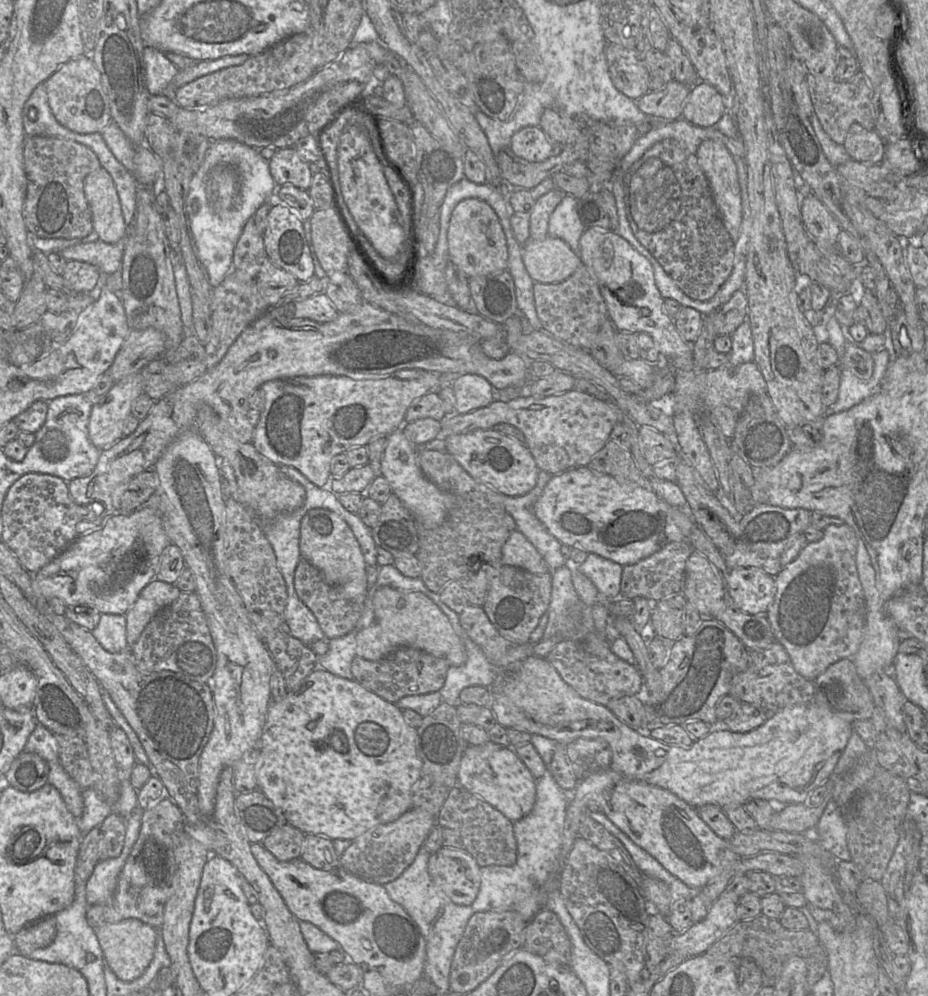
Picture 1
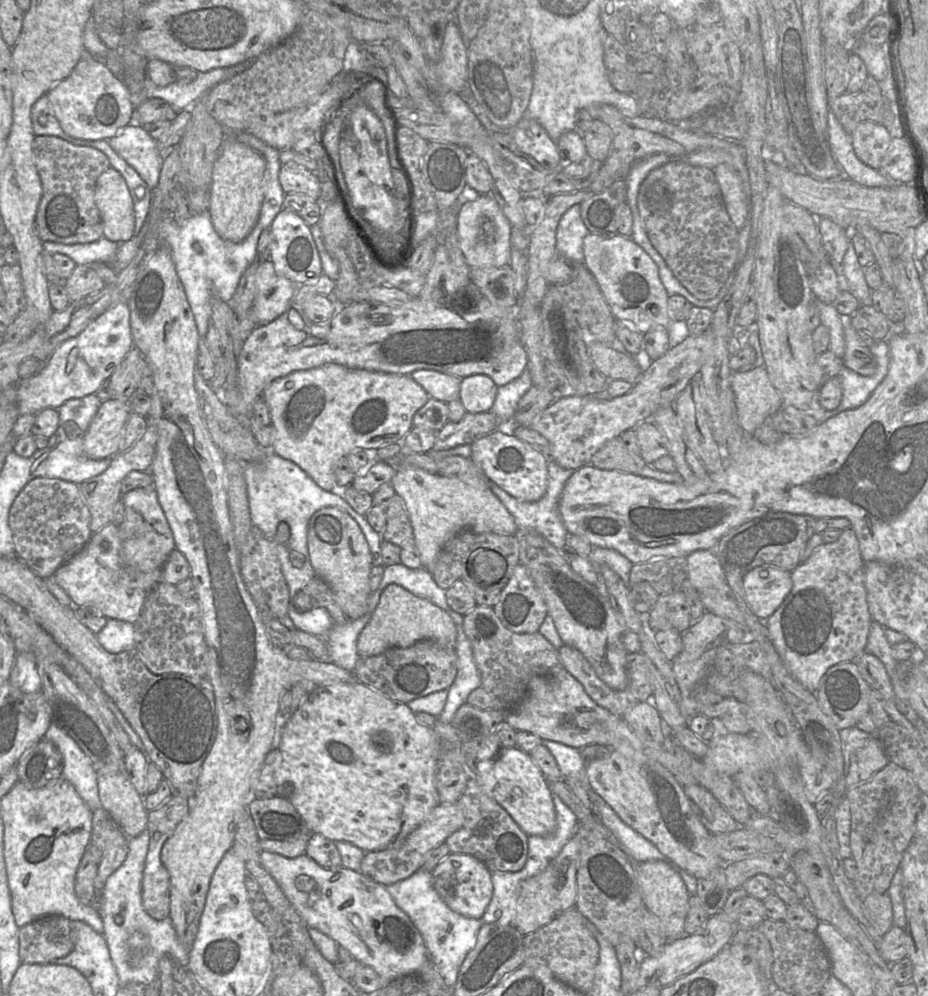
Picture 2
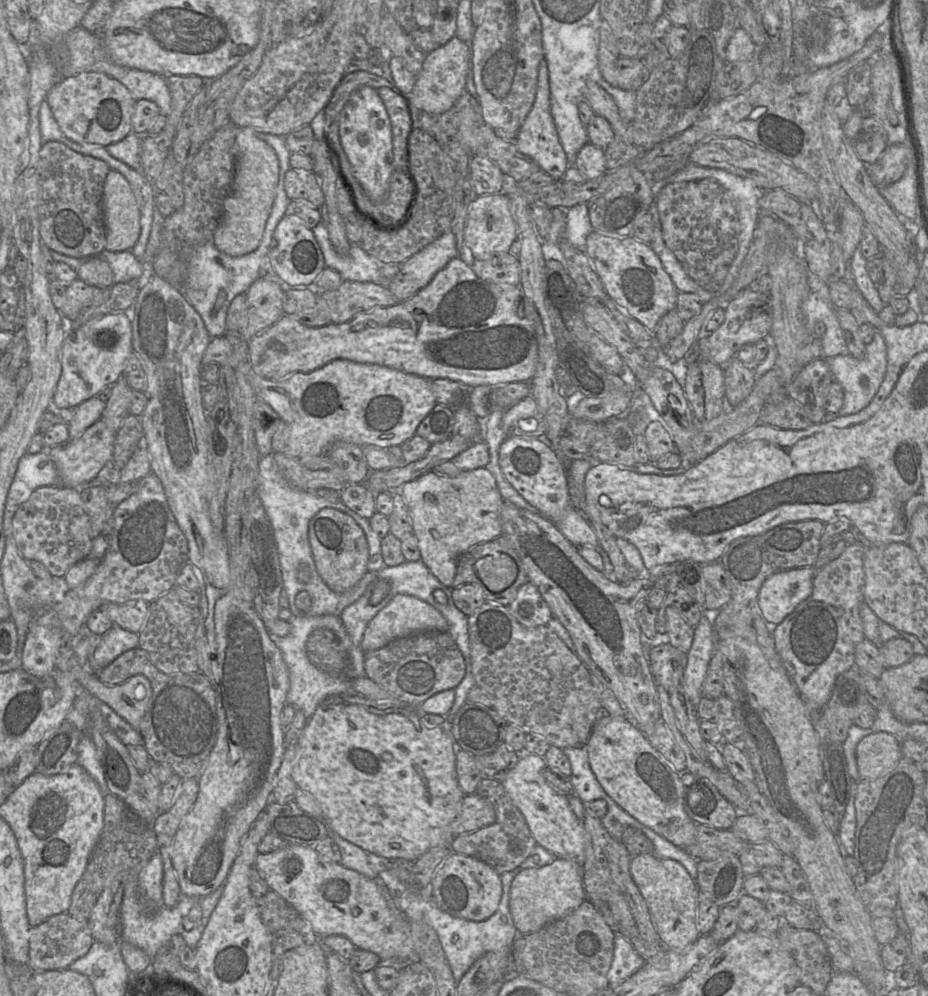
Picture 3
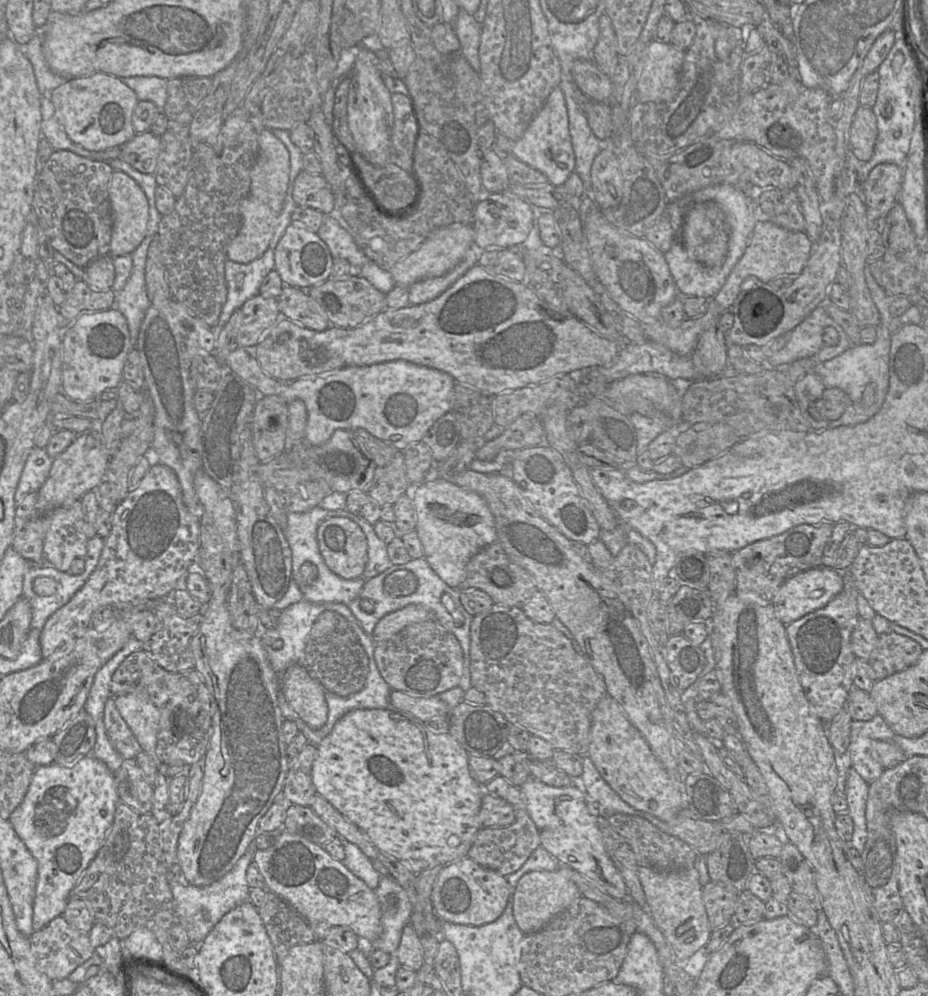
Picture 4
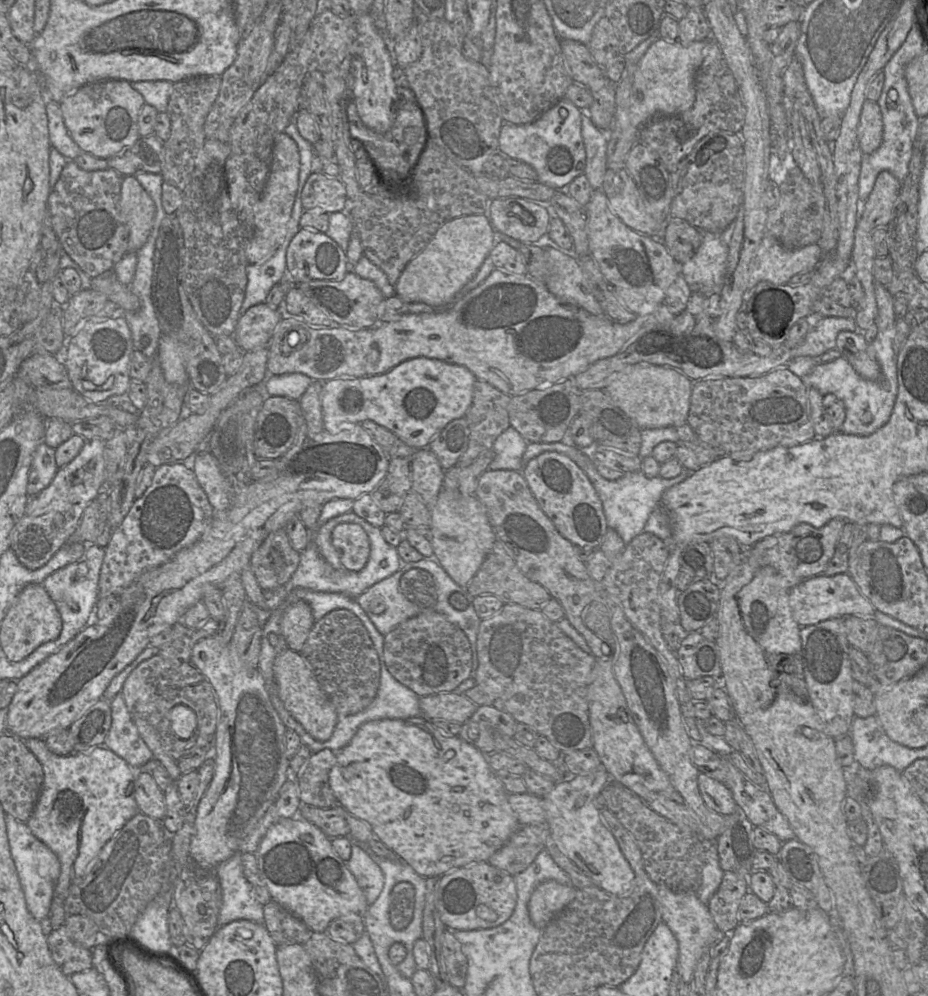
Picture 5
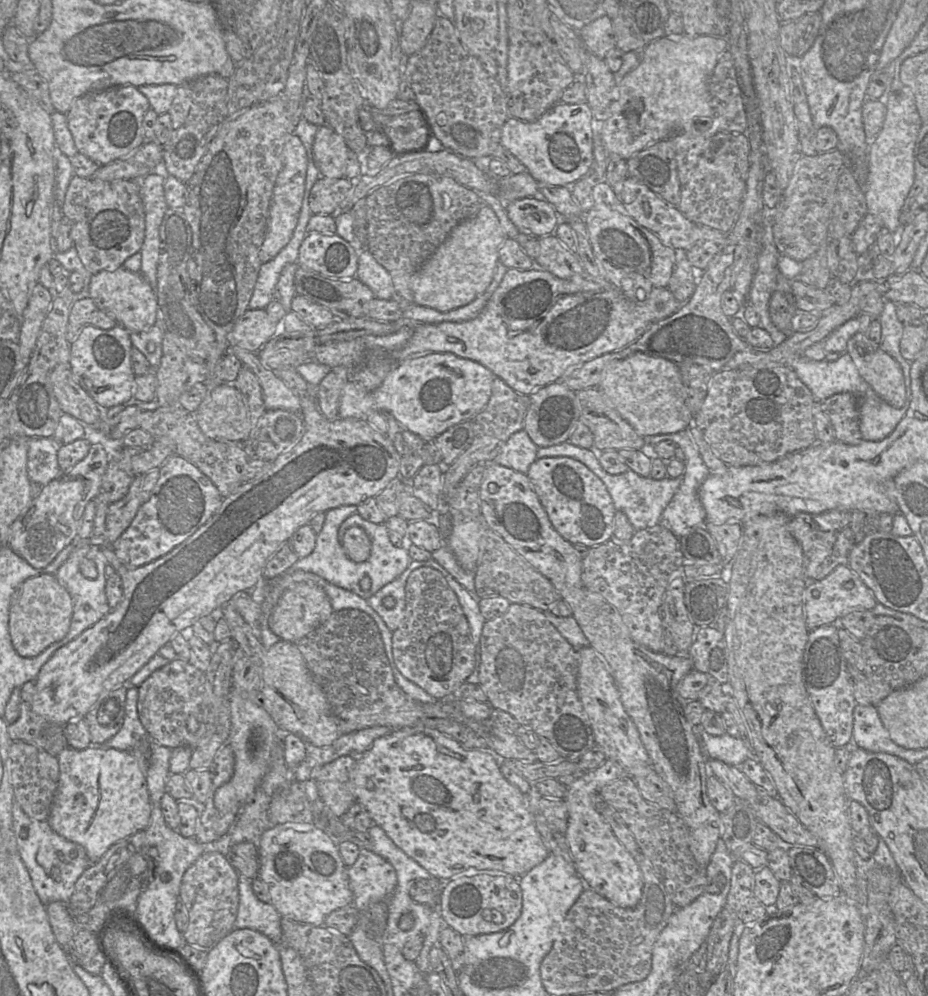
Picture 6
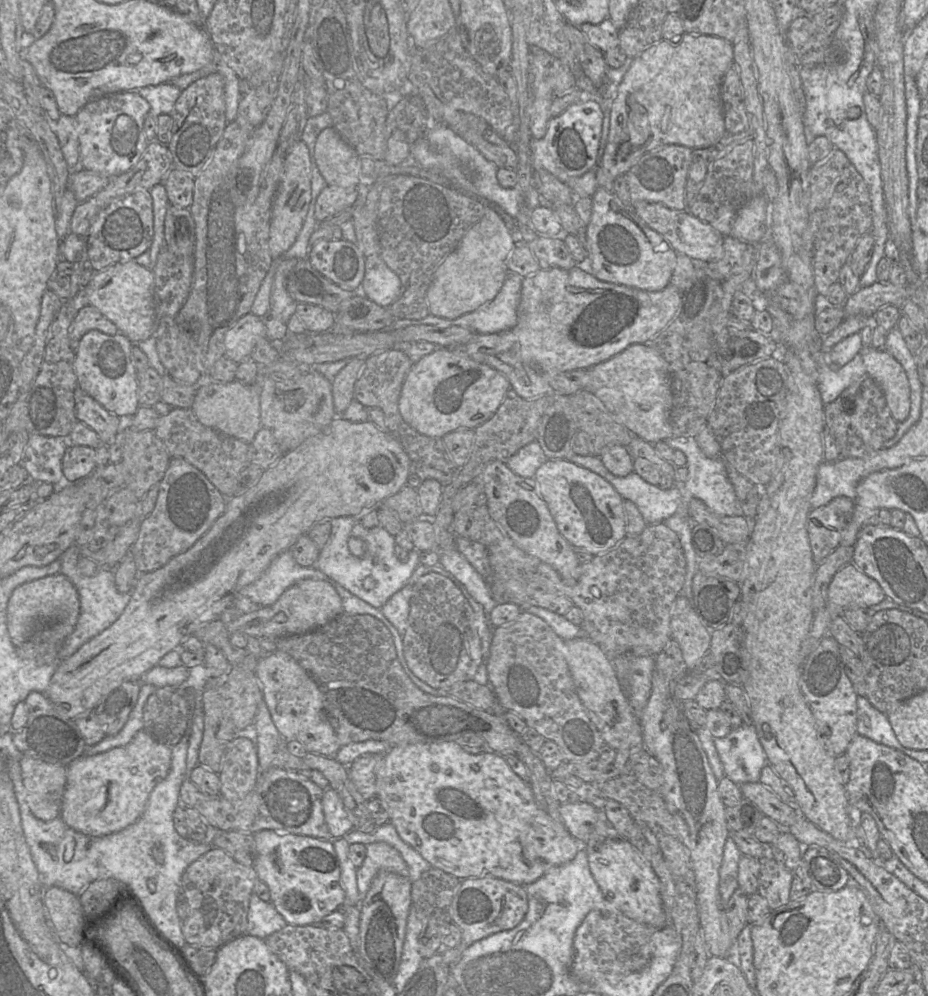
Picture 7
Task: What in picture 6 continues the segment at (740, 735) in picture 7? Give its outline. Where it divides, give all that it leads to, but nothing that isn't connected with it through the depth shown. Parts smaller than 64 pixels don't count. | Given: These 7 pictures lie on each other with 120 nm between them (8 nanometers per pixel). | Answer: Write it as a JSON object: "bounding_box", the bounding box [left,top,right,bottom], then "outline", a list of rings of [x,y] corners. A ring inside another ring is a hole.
{"bounding_box":[703,730,754,767],"outline":[[[703,730],[703,751],[707,758],[721,760],[736,767],[748,758],[754,757],[747,741],[740,737],[733,737],[725,733],[721,736],[712,736]]]}

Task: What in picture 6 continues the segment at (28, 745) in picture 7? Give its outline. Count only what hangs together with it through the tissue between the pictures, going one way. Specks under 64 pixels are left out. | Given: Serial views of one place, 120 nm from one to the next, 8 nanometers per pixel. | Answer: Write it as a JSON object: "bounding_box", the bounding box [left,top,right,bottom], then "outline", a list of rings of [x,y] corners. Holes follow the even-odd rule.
{"bounding_box":[8,682,68,757],"outline":[[[26,682],[22,687],[20,687],[22,697],[20,715],[16,721],[8,724],[8,734],[13,741],[29,743],[43,749],[50,755],[57,757],[60,752],[68,747],[68,742],[65,737],[65,725],[51,722],[32,711],[31,703],[36,691],[35,682]]]}

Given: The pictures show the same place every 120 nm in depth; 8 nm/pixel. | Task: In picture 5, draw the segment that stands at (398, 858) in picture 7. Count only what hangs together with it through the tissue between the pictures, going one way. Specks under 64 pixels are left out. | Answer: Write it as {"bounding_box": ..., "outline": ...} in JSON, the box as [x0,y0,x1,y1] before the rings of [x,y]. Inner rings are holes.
{"bounding_box":[346,842,385,906],"outline":[[[352,842],[351,856],[346,866],[363,891],[370,906],[379,897],[385,878],[381,868],[358,844]]]}

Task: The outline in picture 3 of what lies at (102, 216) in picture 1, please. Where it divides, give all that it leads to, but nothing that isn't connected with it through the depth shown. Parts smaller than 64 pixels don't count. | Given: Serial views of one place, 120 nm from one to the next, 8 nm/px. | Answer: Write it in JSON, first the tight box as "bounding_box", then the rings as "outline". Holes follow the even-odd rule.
{"bounding_box":[102,169,141,251],"outline":[[[110,169],[106,176],[102,207],[106,227],[105,249],[132,251],[141,231],[140,211],[130,184],[116,170]]]}

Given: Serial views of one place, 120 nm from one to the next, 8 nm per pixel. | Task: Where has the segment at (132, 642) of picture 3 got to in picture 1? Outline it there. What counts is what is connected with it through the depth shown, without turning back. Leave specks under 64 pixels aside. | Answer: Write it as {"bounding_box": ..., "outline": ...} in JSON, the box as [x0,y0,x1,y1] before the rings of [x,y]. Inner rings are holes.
{"bounding_box":[91,614,130,653],"outline":[[[100,614],[99,623],[91,633],[102,648],[109,653],[130,650],[126,639],[125,615]]]}

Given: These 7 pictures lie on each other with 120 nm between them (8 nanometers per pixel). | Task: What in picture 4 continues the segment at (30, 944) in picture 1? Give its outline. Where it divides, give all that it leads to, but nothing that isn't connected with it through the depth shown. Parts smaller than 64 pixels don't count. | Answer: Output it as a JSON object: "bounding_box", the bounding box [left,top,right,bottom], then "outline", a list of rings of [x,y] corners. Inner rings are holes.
{"bounding_box":[29,916,94,980],"outline":[[[63,916],[54,918],[44,928],[33,932],[29,939],[38,970],[50,980],[68,978],[78,966],[86,962],[94,954],[89,934],[71,927]]]}

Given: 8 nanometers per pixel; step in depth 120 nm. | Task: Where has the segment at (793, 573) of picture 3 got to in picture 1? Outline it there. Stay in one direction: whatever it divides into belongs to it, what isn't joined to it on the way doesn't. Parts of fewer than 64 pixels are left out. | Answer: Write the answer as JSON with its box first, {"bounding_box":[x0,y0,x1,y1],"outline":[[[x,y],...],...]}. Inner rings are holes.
{"bounding_box":[724,567,775,614],"outline":[[[758,567],[730,569],[724,576],[726,594],[748,614],[766,614],[775,596],[775,578]]]}

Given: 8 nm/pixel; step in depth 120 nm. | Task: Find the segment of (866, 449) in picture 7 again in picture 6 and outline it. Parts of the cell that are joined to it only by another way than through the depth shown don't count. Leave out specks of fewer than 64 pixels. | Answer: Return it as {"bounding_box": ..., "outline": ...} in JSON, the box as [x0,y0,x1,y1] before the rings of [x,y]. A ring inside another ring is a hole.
{"bounding_box":[821,392,863,445],"outline":[[[843,392],[821,402],[821,410],[829,418],[837,442],[855,445],[863,441],[860,432],[860,407],[862,399]]]}

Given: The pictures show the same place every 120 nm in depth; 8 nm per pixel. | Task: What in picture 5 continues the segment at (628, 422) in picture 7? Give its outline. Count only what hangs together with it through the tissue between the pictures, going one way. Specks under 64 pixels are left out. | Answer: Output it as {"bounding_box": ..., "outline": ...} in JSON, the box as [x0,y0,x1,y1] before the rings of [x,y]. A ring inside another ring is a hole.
{"bounding_box":[604,362,693,429],"outline":[[[642,362],[617,373],[604,390],[640,429],[677,428],[687,423],[693,382],[675,368]]]}

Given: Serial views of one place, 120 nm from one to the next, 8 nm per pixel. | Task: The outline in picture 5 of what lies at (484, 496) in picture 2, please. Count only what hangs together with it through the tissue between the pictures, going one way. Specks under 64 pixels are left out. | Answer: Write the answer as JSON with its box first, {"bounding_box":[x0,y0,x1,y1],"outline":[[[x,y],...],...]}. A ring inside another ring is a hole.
{"bounding_box":[430,489,496,587],"outline":[[[441,489],[430,513],[434,558],[455,583],[466,587],[496,541],[486,510],[474,495],[463,496]]]}

